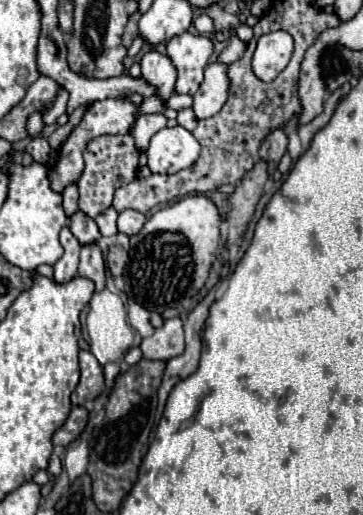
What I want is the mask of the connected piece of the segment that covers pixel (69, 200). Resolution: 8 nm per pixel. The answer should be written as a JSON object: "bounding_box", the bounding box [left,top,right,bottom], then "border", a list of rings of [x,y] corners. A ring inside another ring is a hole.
{"bounding_box":[63,186,79,216],"border":[[[67,186],[65,192],[63,192],[63,210],[67,216],[73,216],[79,208],[77,208],[77,200],[79,200],[79,194],[77,194],[77,186]]]}

